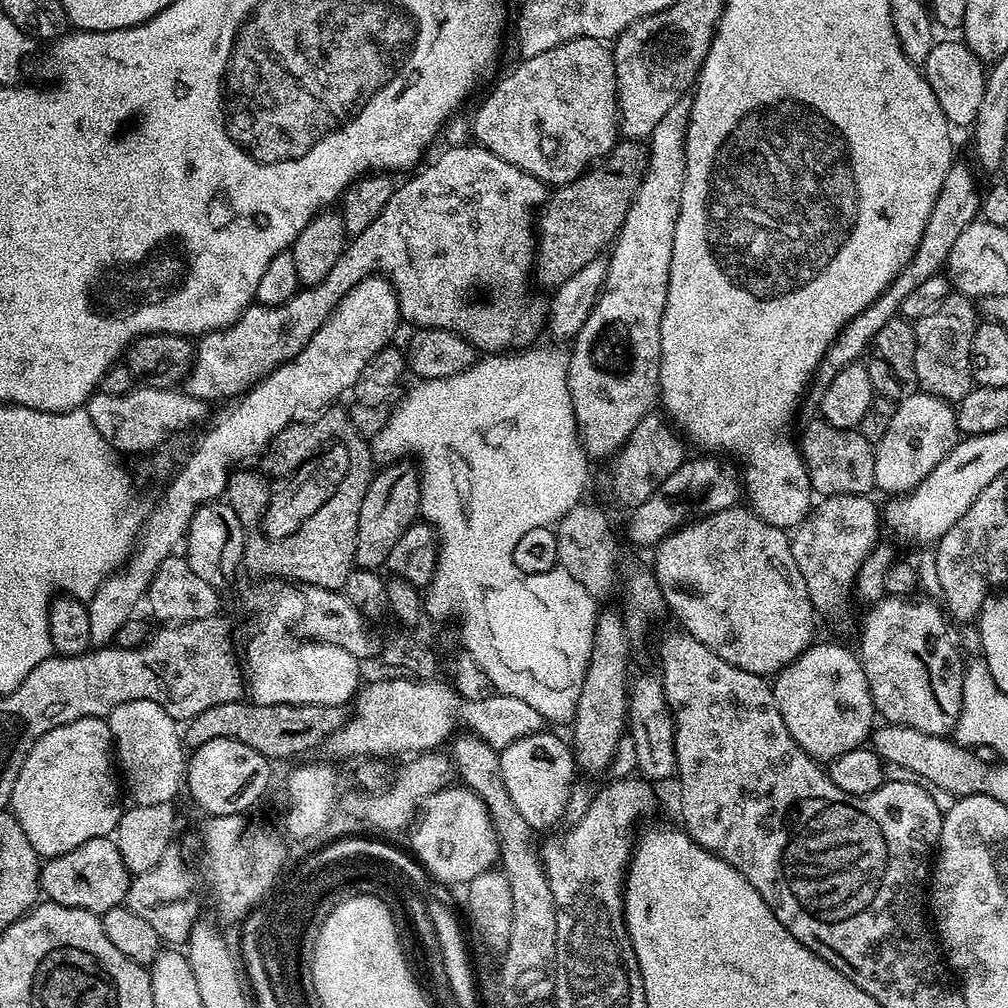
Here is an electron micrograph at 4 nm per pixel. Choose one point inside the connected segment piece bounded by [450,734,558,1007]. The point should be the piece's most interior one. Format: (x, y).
(528, 973)

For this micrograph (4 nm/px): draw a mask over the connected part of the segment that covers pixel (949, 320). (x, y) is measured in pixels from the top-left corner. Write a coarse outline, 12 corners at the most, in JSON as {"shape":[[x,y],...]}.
{"shape":[[949,294],[915,321],[919,391],[959,402],[974,387],[977,305]]}

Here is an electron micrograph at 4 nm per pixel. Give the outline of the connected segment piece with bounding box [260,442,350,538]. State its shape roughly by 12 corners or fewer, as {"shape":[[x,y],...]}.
{"shape":[[343,443],[308,460],[267,501],[260,531],[278,538],[338,490]]}

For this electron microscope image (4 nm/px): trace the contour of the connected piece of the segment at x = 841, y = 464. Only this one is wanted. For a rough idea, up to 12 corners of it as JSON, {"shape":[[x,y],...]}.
{"shape":[[812,419],[798,447],[813,493],[876,488],[874,445]]}

